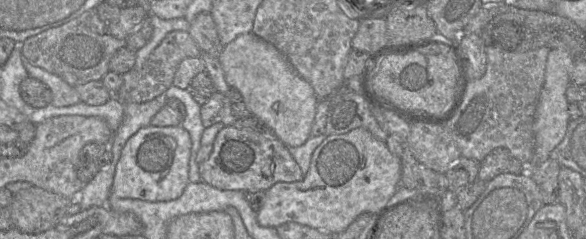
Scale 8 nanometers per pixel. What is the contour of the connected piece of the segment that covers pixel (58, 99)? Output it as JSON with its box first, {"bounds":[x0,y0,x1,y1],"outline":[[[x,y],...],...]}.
{"bounds":[23,58,81,107],"outline":[[[23,58],[23,65],[30,77],[38,79],[50,88],[52,92],[52,105],[65,107],[81,101],[75,87],[65,82],[59,76],[34,66],[25,58]]]}

